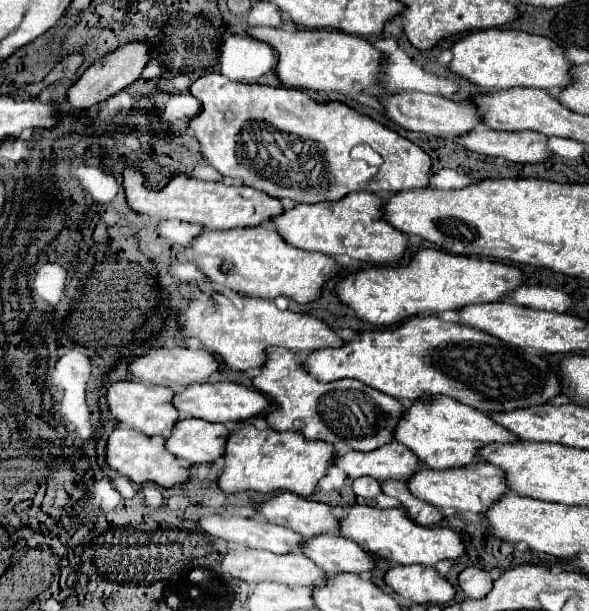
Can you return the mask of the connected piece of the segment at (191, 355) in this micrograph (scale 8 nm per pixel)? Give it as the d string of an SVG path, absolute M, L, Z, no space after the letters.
M174 346L174 348L148 348L142 356L136 356L130 364L128 364L128 372L132 376L136 376L138 380L146 382L148 386L168 386L172 390L182 390L184 386L192 384L192 382L208 382L210 376L214 372L218 372L218 362L214 358L214 354L198 348L186 348L186 346Z

